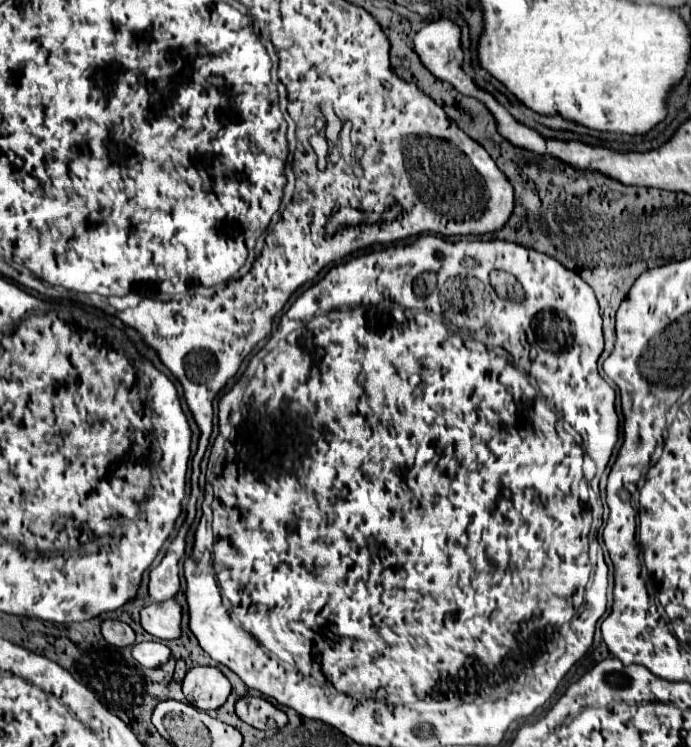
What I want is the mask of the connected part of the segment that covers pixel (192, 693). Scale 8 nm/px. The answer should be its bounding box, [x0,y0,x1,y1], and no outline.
[182,667,230,711]

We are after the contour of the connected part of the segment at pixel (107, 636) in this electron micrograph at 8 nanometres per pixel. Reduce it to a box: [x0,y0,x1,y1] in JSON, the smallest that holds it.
[100,619,134,647]

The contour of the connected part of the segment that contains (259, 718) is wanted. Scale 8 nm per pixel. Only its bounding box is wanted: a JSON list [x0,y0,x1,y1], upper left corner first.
[234,695,288,729]

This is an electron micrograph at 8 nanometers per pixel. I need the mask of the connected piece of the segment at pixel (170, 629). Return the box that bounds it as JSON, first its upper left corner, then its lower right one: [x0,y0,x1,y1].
[140,599,182,641]

